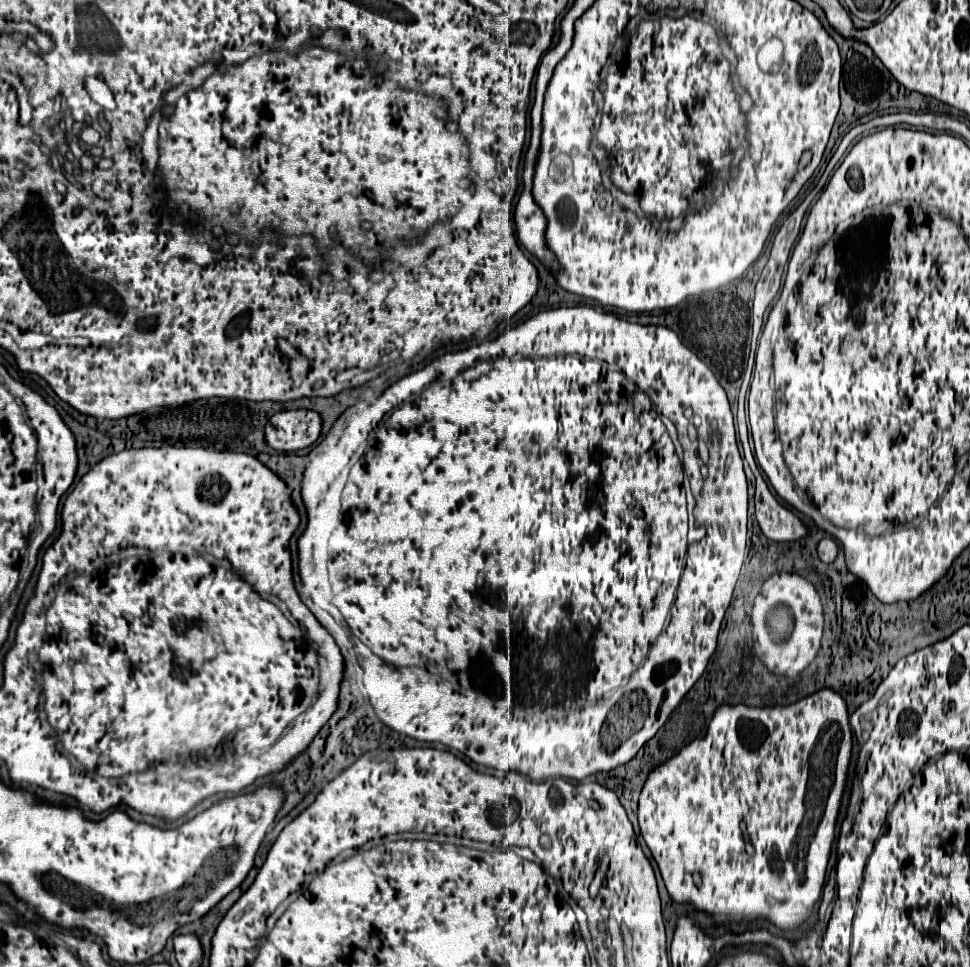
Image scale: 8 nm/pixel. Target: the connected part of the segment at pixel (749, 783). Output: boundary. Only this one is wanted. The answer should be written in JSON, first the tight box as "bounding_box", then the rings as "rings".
{"bounding_box":[638,688,852,930],"rings":[[[830,688],[818,690],[816,694],[810,694],[790,706],[770,706],[770,708],[752,708],[744,704],[720,706],[710,722],[706,736],[690,742],[674,758],[670,758],[668,762],[652,770],[640,794],[640,804],[638,804],[640,832],[654,860],[658,862],[658,868],[662,872],[670,898],[678,904],[690,904],[694,908],[714,914],[718,924],[724,924],[728,920],[744,920],[744,918],[746,920],[768,918],[772,924],[776,924],[782,930],[792,930],[800,926],[808,918],[808,912],[814,908],[814,904],[820,900],[820,894],[822,894],[826,864],[832,850],[836,818],[838,818],[840,800],[846,784],[846,772],[850,764],[850,752],[852,752],[852,730],[848,722],[846,702],[842,700],[840,694],[836,694]]]}

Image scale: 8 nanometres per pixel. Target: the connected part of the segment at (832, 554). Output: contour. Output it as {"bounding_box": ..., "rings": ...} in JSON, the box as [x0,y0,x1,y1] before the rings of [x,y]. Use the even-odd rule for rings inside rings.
{"bounding_box":[818,538,838,562],"rings":[[[824,538],[818,544],[818,556],[822,562],[834,562],[838,556],[838,544],[834,538]]]}

